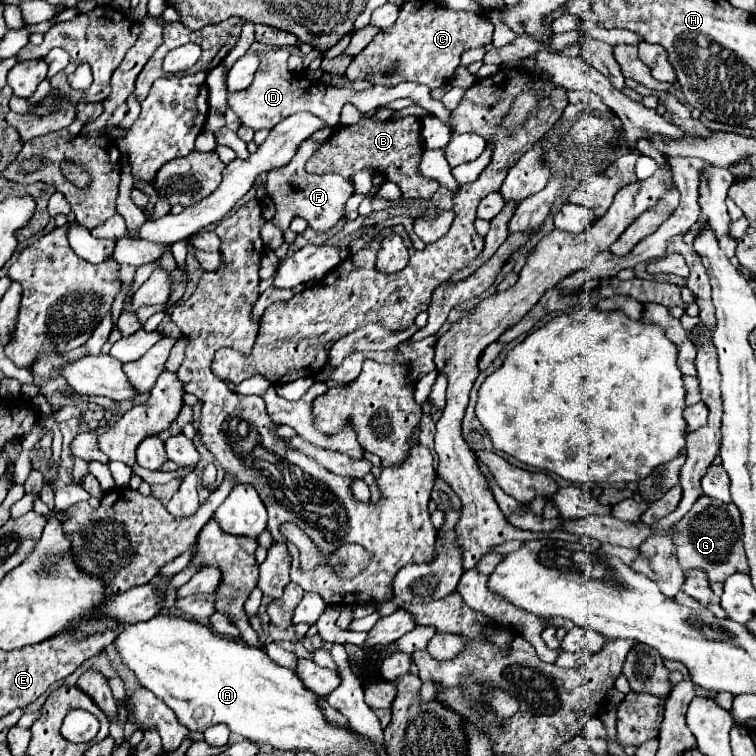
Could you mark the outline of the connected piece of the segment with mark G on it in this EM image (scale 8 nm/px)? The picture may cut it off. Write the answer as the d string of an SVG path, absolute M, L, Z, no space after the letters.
M698 497L692 509L672 527L672 541L676 547L682 571L704 571L710 583L724 583L734 573L748 573L746 553L742 547L742 521L734 503L722 503L712 497Z

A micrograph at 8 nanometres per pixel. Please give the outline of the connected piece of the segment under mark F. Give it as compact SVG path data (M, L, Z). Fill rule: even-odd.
M304 141L294 159L286 167L278 167L268 173L268 193L276 205L276 215L272 217L272 223L286 231L290 227L290 221L294 215L300 215L308 221L308 225L316 231L328 231L332 225L336 225L338 219L342 219L342 209L348 197L354 193L352 181L346 181L336 175L310 175L304 171L306 161L312 157L312 153L318 149L320 143L316 141Z

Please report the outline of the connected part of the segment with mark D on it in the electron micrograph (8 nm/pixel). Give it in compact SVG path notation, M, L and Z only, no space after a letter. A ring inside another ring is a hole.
M274 49L274 51L260 51L256 53L260 59L260 67L254 75L252 87L236 91L230 95L230 109L240 117L242 125L260 131L260 129L272 129L276 123L280 123L284 117L298 113L298 111L310 111L316 117L320 117L326 127L334 127L338 125L340 119L340 111L344 107L344 103L354 103L358 111L368 113L380 105L392 103L394 99L400 97L412 97L420 107L424 107L428 113L432 113L434 117L442 119L444 123L448 123L450 127L450 111L446 111L446 107L442 105L442 101L434 99L430 95L430 89L416 85L416 83L398 83L394 87L372 87L366 89L362 93L352 91L352 89L336 89L333 85L325 84L320 80L300 79L298 75L290 73L286 61L288 61L288 49Z

